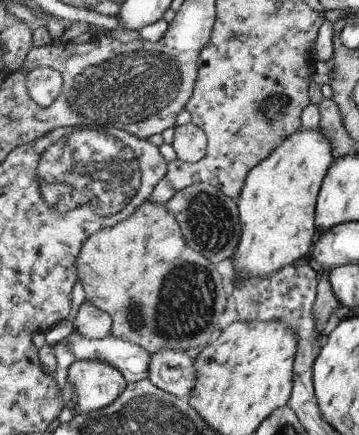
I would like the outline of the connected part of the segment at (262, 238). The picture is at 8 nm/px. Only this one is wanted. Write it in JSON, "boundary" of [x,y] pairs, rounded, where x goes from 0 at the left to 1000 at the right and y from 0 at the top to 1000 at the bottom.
{"boundary":[[[844,294],[694,393],[657,460],[674,536],[643,591],[652,637],[744,639],[864,584],[883,538],[880,460],[930,366],[919,326],[889,297]]]}

